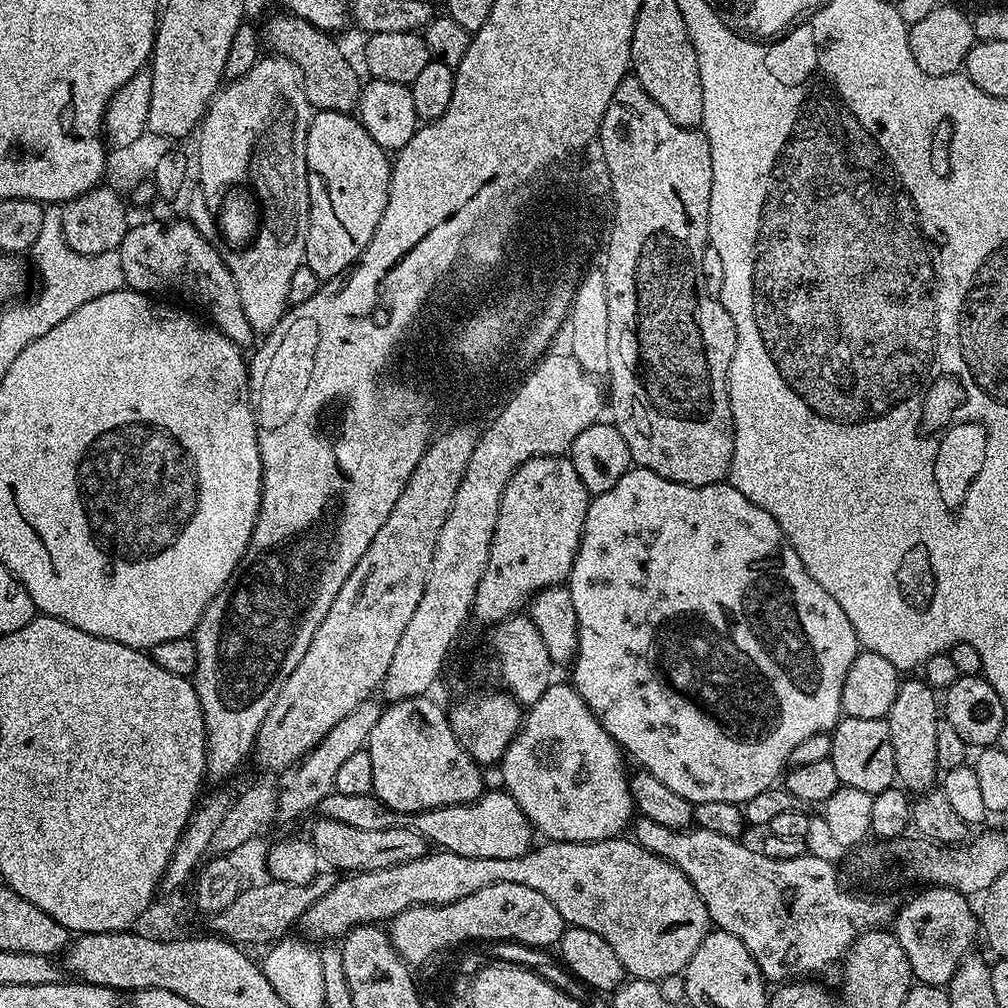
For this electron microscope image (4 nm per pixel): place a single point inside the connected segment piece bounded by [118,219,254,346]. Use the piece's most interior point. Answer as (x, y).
(161, 258)

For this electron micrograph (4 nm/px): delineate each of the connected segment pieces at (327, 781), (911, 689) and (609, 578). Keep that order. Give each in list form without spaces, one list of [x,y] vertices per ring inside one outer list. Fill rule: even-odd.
[[[375,692],[371,696],[363,699],[346,716],[330,730],[316,746],[308,752],[295,770],[286,786],[279,789],[277,819],[281,822],[290,822],[306,812],[317,809],[322,798],[335,791],[333,786],[335,775],[338,774],[339,767],[355,753],[367,745],[370,730],[377,725],[378,719],[384,712],[386,701],[381,693]]]
[[[905,679],[898,690],[898,698],[894,698],[894,706],[890,706],[886,717],[890,726],[890,742],[894,742],[894,762],[896,763],[896,779],[909,793],[927,792],[938,780],[937,735],[938,696],[923,679]]]
[[[635,466],[629,468],[626,474],[622,474],[622,478],[618,478],[615,486],[610,486],[610,490],[595,493],[589,499],[578,554],[574,558],[574,566],[568,575],[566,587],[570,590],[570,598],[574,602],[574,614],[576,615],[576,658],[570,665],[572,687],[584,699],[586,706],[590,706],[594,718],[598,718],[598,722],[602,722],[606,734],[614,737],[621,749],[631,759],[633,756],[640,763],[637,765],[643,771],[654,774],[654,778],[658,778],[658,782],[670,786],[670,790],[674,790],[674,794],[682,794],[682,798],[686,798],[694,806],[702,802],[730,802],[744,805],[747,800],[754,798],[754,794],[762,794],[781,779],[782,773],[789,767],[790,753],[799,744],[806,738],[814,738],[814,734],[831,733],[836,723],[842,718],[840,710],[842,682],[846,682],[846,670],[850,670],[850,662],[854,662],[854,658],[862,650],[860,639],[854,634],[854,626],[850,626],[850,618],[846,618],[846,610],[842,610],[842,606],[838,606],[838,602],[834,602],[834,598],[830,598],[830,594],[826,594],[826,590],[822,590],[822,586],[818,586],[818,582],[814,582],[814,578],[810,578],[806,566],[802,566],[802,558],[798,558],[798,554],[782,534],[778,522],[774,522],[774,518],[770,518],[770,514],[766,514],[766,510],[758,510],[758,506],[754,506],[754,502],[750,502],[750,498],[743,496],[731,482],[721,482],[710,486],[686,486],[678,482],[670,482],[666,478],[654,474],[654,470]]]

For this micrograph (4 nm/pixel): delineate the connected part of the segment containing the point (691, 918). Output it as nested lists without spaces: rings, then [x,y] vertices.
[[[624,839],[540,842],[544,844],[537,843],[518,858],[466,858],[462,854],[434,850],[422,858],[402,862],[398,866],[344,874],[337,879],[336,885],[329,892],[322,894],[322,898],[318,898],[318,902],[314,902],[310,910],[306,910],[302,921],[305,932],[303,935],[313,941],[332,942],[335,941],[332,940],[335,936],[343,938],[351,928],[357,928],[360,924],[379,925],[381,922],[391,922],[395,916],[402,914],[402,910],[419,904],[458,902],[458,898],[466,898],[466,894],[474,894],[474,890],[482,890],[482,886],[514,882],[518,886],[530,886],[530,890],[538,890],[538,894],[550,901],[550,906],[554,906],[558,914],[562,914],[565,925],[594,930],[594,934],[598,934],[598,938],[606,941],[610,950],[618,954],[618,962],[622,962],[629,977],[659,982],[667,976],[679,976],[687,968],[698,946],[702,946],[702,942],[708,937],[710,921],[706,906],[698,890],[694,890],[690,878],[682,874],[677,864],[646,850],[635,839]]]

